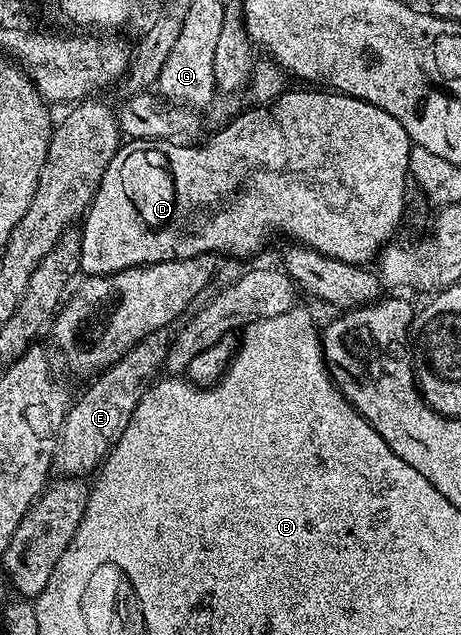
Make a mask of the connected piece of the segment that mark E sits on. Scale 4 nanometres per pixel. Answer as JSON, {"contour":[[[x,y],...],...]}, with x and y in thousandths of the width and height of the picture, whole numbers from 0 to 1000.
{"contour":[[[354,518],[312,531],[260,569],[230,580],[202,598],[204,603],[178,624],[163,627],[143,652],[139,669],[126,683],[126,706],[117,715],[115,740],[134,751],[187,751],[187,746],[210,743],[223,723],[239,713],[241,704],[269,682],[278,663],[286,663],[286,650],[295,638],[304,638],[304,625],[312,625],[317,611],[345,595],[343,583],[362,576],[373,545],[373,528],[367,520]]]}

